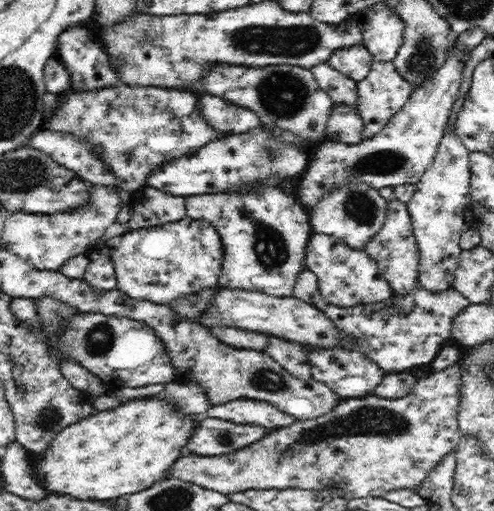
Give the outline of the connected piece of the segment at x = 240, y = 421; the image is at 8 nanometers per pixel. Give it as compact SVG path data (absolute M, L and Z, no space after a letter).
M234 400L209 408L209 417L231 421L236 425L257 426L265 431L285 428L295 423L293 416L265 401Z

